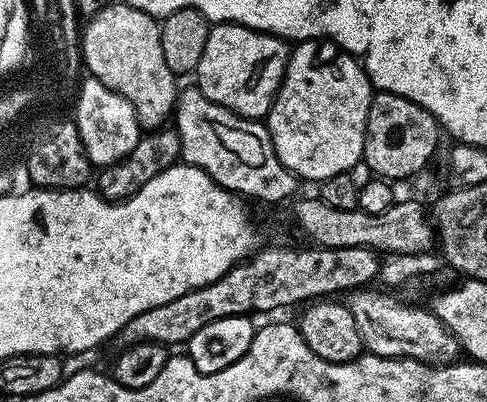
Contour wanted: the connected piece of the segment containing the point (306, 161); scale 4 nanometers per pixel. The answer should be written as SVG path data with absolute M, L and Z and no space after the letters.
M311 39L291 48L282 86L264 118L283 167L303 182L315 183L350 173L353 165L362 161L368 111L375 95L358 58L337 55L331 61L318 61L318 45Z

